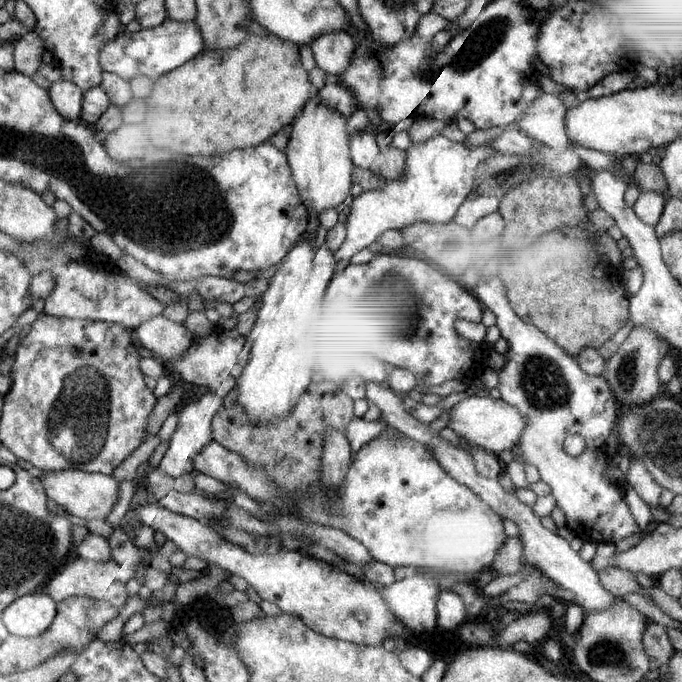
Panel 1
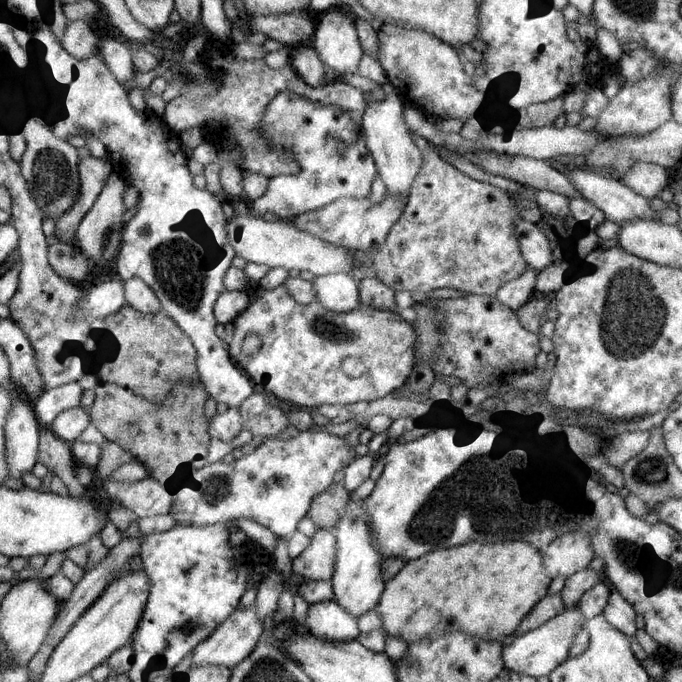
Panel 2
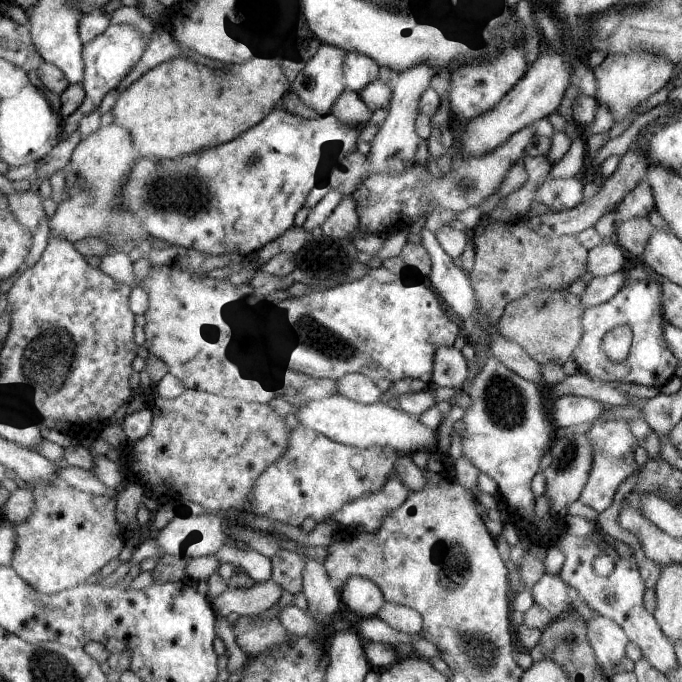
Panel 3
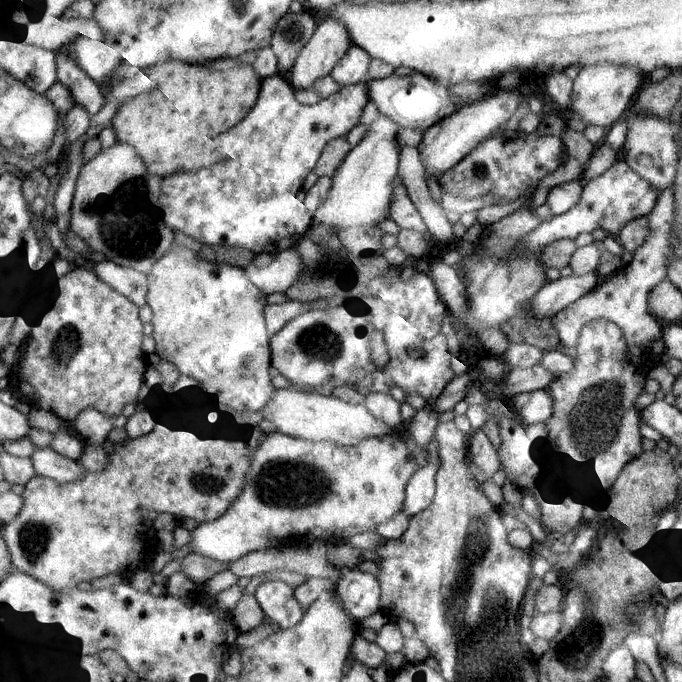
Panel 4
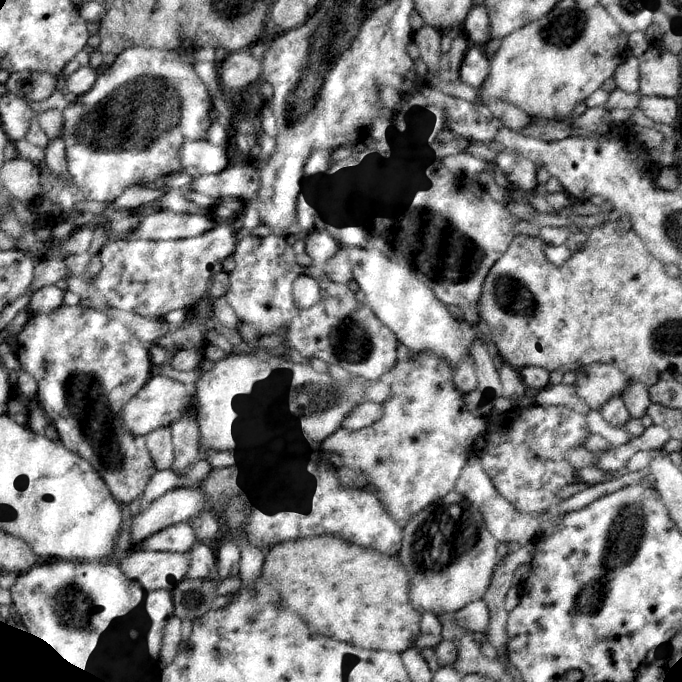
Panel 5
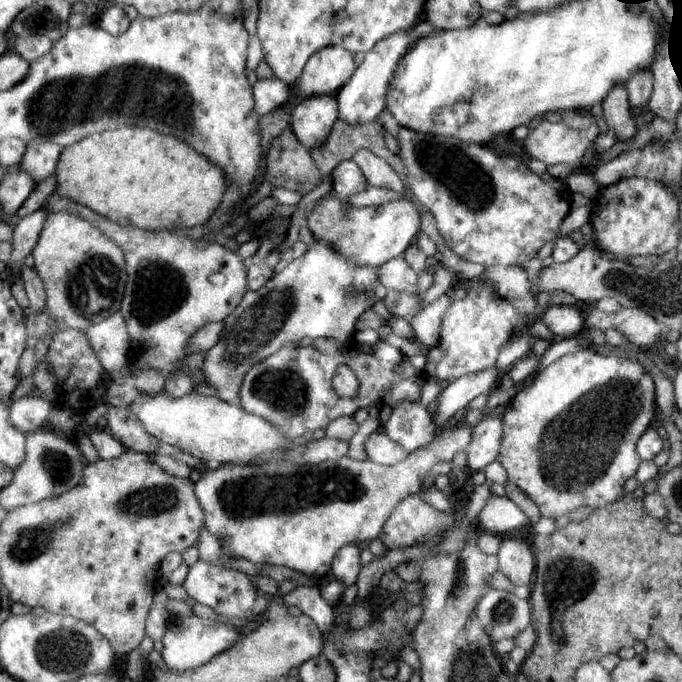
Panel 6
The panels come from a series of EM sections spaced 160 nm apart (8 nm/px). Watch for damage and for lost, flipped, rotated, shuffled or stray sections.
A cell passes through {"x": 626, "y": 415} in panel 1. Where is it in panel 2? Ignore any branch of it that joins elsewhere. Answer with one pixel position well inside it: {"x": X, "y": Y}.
{"x": 49, "y": 164}

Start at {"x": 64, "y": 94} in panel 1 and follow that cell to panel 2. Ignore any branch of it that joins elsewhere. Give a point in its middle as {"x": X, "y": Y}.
{"x": 622, "y": 616}

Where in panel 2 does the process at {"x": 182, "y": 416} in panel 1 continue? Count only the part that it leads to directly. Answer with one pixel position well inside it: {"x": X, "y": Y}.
{"x": 516, "y": 291}

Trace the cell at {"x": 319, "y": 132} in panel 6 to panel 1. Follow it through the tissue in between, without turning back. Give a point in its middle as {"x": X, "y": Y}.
{"x": 333, "y": 53}

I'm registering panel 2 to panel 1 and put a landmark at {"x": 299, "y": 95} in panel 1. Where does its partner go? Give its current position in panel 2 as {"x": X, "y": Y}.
{"x": 381, "y": 596}

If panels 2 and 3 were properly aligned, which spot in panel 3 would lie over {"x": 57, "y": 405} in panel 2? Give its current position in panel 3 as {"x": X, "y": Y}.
{"x": 623, "y": 268}

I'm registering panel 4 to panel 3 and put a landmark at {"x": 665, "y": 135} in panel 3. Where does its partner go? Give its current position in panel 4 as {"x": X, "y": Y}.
{"x": 655, "y": 126}

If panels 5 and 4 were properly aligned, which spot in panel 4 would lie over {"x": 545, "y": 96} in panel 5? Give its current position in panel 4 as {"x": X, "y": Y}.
{"x": 275, "y": 661}

